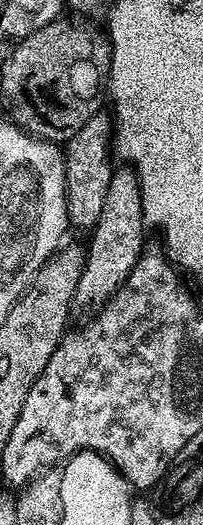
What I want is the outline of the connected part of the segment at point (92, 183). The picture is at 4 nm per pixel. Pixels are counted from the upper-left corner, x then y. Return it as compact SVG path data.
M95 112L85 124L83 124L64 146L64 180L66 181L66 211L70 217L69 225L74 226L83 232L93 230L96 220L100 216L100 208L104 208L104 192L108 192L112 165L112 122L109 117L106 118L102 112Z

